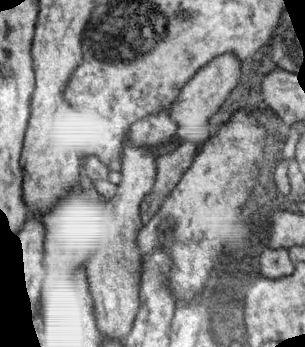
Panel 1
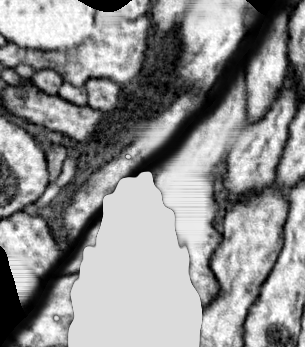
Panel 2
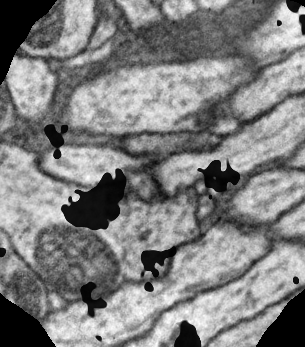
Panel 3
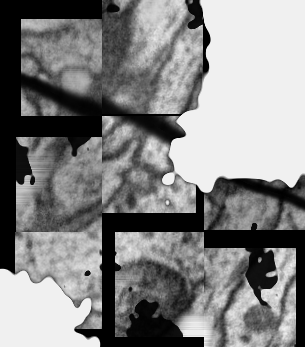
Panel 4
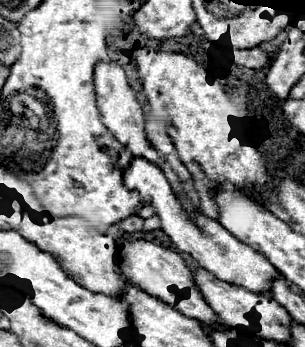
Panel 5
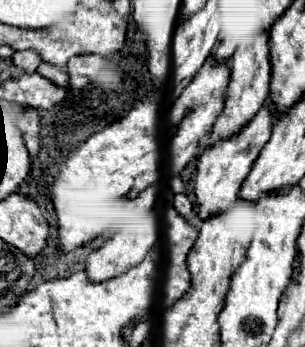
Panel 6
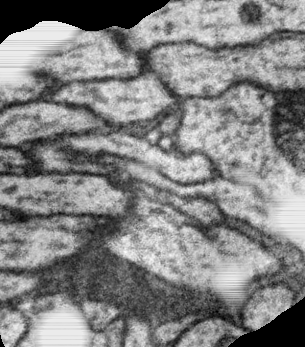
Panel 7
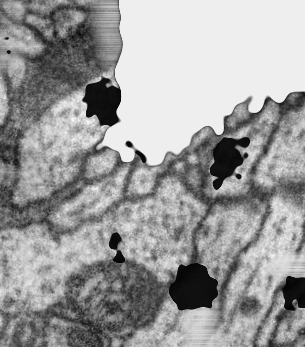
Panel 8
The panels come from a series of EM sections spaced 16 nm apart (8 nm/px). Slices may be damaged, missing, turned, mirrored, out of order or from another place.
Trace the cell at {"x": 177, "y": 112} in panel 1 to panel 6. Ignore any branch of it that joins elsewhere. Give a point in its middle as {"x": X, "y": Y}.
{"x": 128, "y": 248}

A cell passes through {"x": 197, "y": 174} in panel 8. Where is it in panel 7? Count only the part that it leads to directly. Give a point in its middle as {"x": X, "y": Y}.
{"x": 168, "y": 123}

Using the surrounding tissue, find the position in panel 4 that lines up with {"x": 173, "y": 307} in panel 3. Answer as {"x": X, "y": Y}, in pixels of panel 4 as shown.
{"x": 230, "y": 302}

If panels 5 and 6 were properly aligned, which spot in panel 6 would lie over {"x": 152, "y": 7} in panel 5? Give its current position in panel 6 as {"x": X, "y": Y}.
{"x": 20, "y": 239}

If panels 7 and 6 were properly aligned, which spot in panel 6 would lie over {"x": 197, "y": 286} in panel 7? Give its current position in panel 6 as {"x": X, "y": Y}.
{"x": 65, "y": 168}

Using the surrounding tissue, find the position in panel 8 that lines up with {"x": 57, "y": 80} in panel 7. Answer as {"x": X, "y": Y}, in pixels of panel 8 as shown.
{"x": 291, "y": 105}

